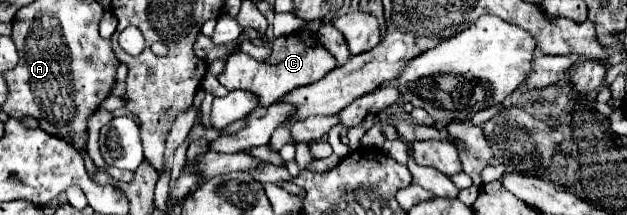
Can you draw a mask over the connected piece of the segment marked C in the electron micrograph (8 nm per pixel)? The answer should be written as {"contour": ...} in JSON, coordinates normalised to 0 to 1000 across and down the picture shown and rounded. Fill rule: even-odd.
{"contour":[[[464,153],[458,172],[448,163],[435,191],[435,237],[426,284],[410,284],[394,247],[365,256],[362,312],[346,367],[362,423],[388,414],[388,423],[404,433],[413,460],[413,488],[432,488],[432,479],[442,479],[461,423],[467,423],[470,405],[509,377],[528,321],[534,321],[534,274],[512,219],[512,200],[502,191],[502,200],[486,209],[486,191],[480,191],[474,153]],[[461,181],[467,200],[461,200]]]}

